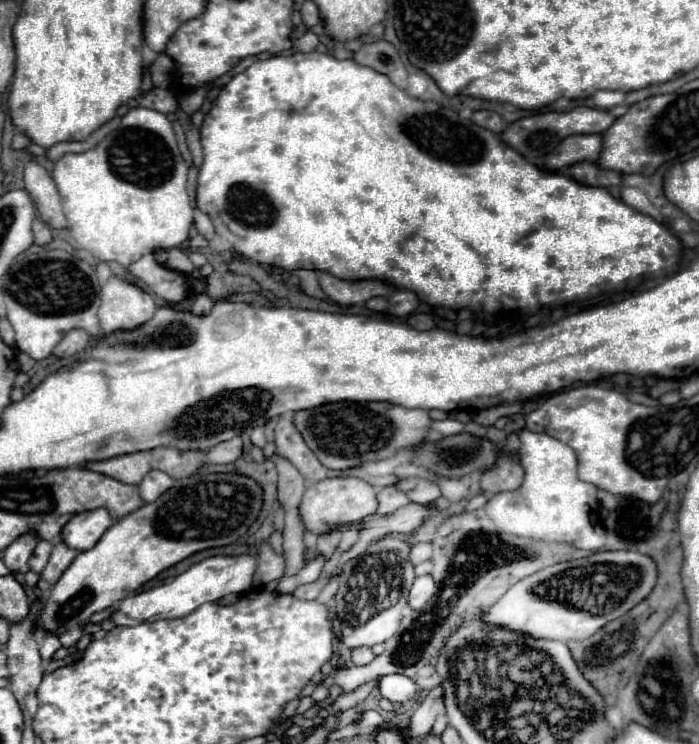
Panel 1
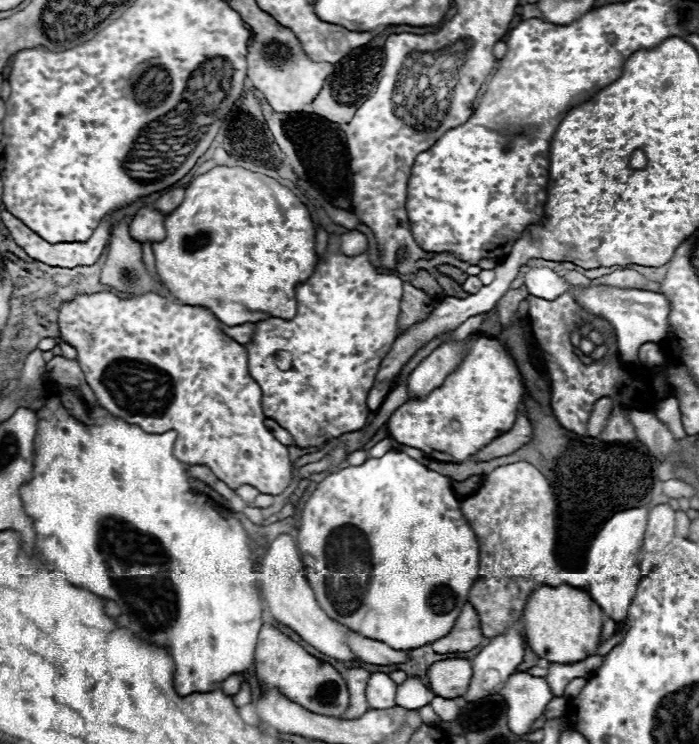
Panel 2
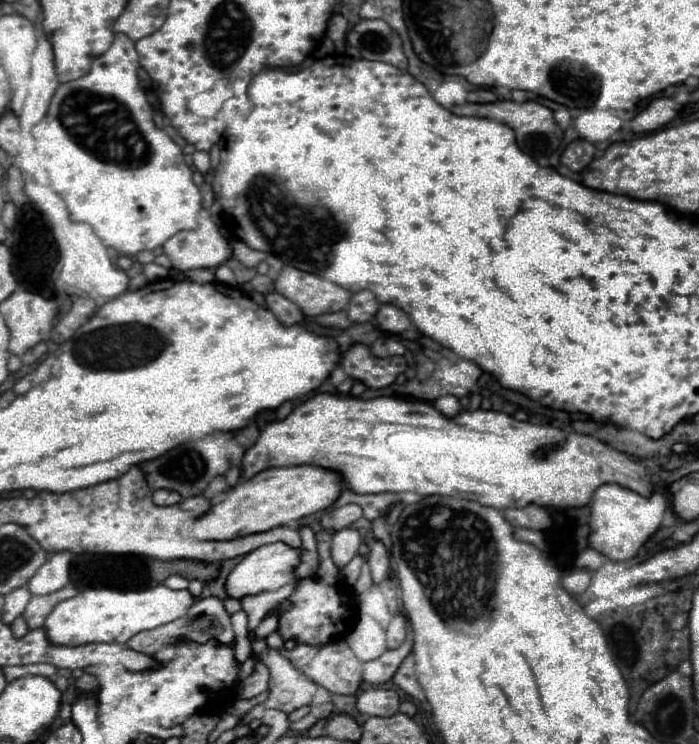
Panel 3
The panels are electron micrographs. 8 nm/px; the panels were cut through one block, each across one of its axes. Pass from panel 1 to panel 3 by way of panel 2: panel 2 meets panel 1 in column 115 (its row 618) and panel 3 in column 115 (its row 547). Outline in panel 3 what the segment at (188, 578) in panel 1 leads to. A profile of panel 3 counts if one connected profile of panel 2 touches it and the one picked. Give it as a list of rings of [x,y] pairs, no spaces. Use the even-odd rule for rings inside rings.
[[[164,584],[136,592],[88,588],[74,598],[60,602],[48,614],[42,628],[46,634],[50,634],[50,642],[58,642],[58,646],[82,646],[82,642],[128,642],[142,630],[152,630],[182,618],[192,604],[194,598],[188,594],[188,590],[176,592]]]

